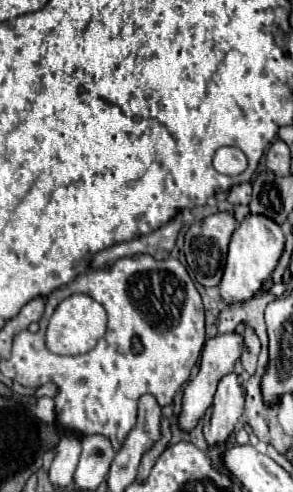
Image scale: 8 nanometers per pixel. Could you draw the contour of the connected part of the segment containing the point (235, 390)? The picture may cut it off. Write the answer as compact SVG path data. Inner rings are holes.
M233 371L219 381L213 405L207 415L207 423L203 427L209 445L225 441L235 431L235 425L243 415L243 405L245 405L243 375Z

